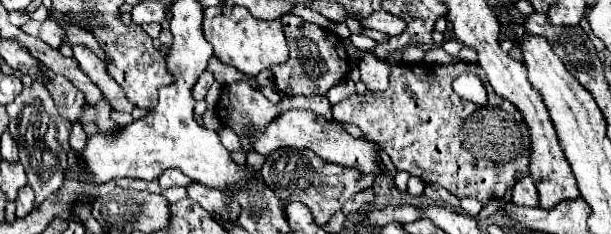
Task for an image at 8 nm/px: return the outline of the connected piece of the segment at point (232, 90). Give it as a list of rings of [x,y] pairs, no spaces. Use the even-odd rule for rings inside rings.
[[[237,82],[237,84],[225,85],[222,89],[220,99],[216,105],[217,114],[225,114],[225,126],[233,128],[235,134],[241,138],[241,146],[243,150],[251,150],[249,142],[245,142],[245,126],[253,124],[255,118],[255,126],[257,128],[265,128],[265,124],[269,124],[269,120],[273,120],[277,114],[291,110],[291,108],[303,108],[303,104],[311,104],[311,110],[315,114],[321,114],[325,120],[333,118],[331,116],[331,102],[325,96],[283,96],[279,104],[271,104],[261,92],[255,92],[247,82]],[[229,118],[229,120],[227,120]],[[233,118],[233,120],[231,120]],[[237,118],[237,120],[235,120]]]

